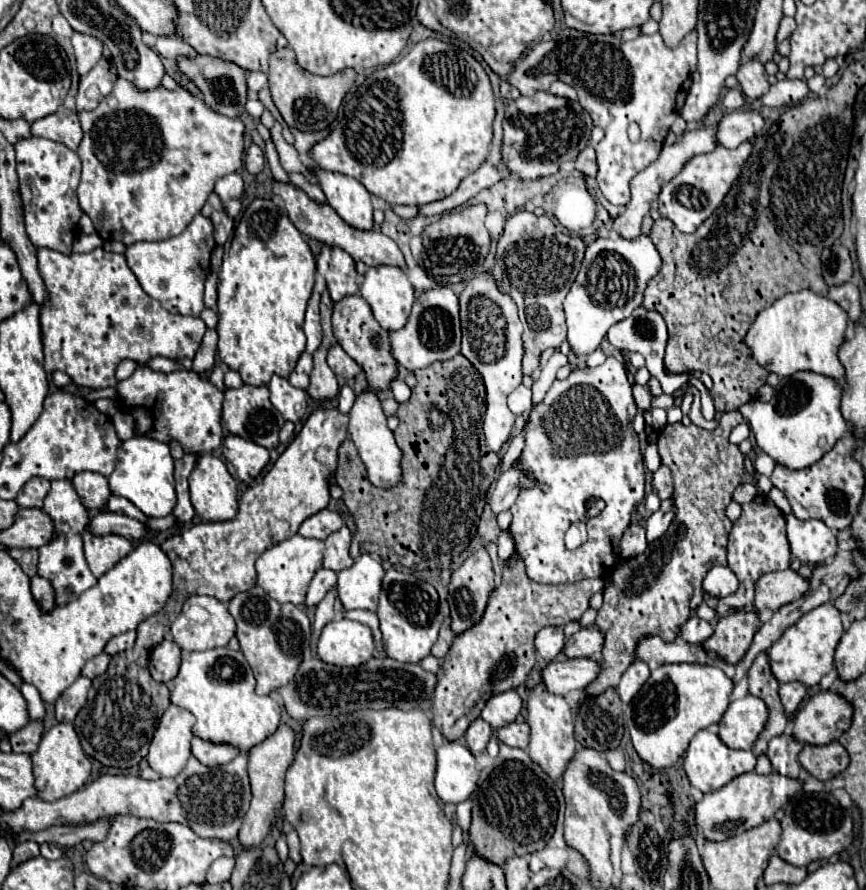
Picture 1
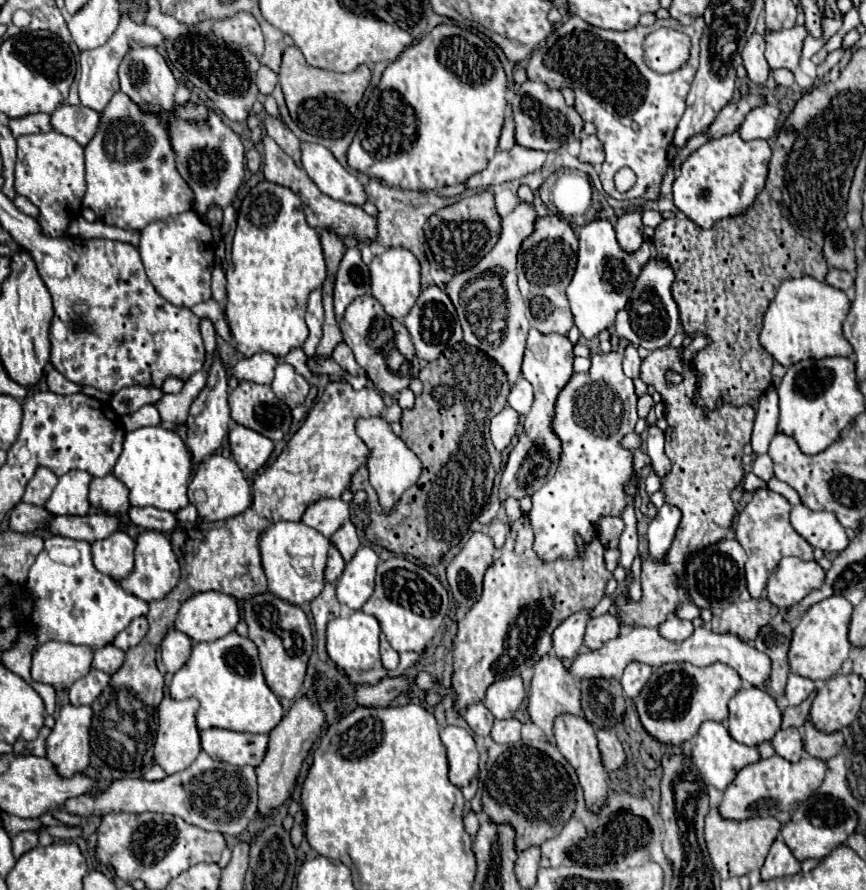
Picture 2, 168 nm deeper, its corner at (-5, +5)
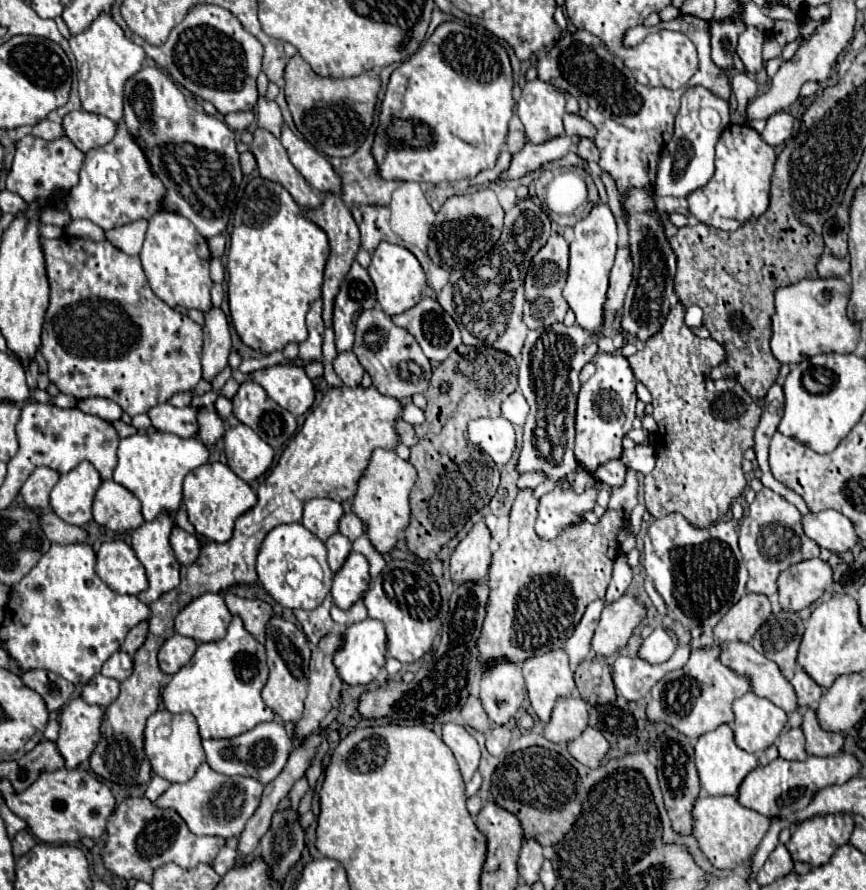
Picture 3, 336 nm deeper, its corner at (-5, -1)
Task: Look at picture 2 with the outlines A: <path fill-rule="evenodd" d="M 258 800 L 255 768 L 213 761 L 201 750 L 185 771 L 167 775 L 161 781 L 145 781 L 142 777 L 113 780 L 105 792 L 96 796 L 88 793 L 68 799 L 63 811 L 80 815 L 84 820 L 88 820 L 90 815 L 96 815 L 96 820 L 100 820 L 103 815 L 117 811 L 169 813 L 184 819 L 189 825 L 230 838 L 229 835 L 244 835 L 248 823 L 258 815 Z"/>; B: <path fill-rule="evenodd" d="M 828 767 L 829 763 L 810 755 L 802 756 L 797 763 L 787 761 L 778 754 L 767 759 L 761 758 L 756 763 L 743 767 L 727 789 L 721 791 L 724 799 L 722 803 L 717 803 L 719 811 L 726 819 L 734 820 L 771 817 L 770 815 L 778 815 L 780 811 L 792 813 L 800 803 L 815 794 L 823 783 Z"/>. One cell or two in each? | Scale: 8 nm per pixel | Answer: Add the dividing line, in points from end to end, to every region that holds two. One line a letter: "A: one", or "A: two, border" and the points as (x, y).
A: one
B: one

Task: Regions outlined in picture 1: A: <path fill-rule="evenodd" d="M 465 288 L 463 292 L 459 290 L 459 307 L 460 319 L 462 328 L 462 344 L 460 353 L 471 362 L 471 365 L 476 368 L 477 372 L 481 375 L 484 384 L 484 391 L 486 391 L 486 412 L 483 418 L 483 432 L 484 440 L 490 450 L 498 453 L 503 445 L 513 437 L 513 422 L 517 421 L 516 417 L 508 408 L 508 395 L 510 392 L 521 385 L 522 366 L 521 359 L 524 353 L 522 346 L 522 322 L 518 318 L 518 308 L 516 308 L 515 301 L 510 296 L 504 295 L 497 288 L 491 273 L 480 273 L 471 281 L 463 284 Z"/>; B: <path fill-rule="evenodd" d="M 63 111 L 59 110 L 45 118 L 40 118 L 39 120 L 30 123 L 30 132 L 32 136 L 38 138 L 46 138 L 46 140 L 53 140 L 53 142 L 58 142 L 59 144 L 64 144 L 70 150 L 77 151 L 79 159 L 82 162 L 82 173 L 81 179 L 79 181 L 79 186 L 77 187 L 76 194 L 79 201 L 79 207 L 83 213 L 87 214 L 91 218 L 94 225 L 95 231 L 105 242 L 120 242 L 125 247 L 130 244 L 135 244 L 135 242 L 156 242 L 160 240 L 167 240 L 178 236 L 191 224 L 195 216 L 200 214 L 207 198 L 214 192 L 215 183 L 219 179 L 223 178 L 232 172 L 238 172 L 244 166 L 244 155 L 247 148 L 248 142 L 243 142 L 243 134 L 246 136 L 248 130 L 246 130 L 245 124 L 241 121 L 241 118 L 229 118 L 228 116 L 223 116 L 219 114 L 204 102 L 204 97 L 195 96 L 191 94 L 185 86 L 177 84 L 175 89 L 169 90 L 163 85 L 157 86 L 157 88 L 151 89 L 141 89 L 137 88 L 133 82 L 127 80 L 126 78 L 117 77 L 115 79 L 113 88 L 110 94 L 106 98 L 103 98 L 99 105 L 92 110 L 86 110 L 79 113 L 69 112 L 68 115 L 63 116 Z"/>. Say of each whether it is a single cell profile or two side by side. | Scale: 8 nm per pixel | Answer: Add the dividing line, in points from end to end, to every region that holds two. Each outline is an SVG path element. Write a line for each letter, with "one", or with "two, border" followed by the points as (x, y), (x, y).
A: one
B: two, border (78, 113), (82, 136), (77, 150)

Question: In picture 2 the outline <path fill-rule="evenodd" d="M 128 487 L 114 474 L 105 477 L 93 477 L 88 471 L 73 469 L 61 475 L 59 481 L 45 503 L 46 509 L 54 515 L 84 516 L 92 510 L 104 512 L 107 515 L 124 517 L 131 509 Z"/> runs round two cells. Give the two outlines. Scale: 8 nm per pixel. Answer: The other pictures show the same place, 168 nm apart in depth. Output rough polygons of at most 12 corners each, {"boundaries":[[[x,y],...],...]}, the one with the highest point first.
{"boundaries":[[[73,469],[61,475],[45,503],[54,515],[92,511],[93,475]],[[114,474],[93,477],[94,511],[124,517],[128,487]]]}

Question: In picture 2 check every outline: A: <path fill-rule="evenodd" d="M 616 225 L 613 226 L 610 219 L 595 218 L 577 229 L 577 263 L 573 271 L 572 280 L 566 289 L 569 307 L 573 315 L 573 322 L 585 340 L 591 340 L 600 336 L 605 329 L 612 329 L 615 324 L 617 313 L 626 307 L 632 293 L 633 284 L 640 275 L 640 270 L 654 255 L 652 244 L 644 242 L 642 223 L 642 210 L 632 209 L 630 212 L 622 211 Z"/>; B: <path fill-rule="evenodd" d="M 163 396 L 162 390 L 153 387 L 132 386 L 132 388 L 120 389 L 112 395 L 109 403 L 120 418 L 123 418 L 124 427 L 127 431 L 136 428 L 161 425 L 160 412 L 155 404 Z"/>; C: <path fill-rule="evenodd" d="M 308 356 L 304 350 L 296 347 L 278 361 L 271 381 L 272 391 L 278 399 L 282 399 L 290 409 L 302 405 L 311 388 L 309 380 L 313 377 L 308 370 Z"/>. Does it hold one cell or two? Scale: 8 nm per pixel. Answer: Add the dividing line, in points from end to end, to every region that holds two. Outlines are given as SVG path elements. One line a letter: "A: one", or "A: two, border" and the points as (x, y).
A: two, border (615, 226), (615, 241), (626, 253), (633, 253), (643, 241)
B: two, border (154, 404), (143, 404), (133, 413), (125, 414), (122, 417)
C: two, border (283, 359), (295, 368), (308, 380)

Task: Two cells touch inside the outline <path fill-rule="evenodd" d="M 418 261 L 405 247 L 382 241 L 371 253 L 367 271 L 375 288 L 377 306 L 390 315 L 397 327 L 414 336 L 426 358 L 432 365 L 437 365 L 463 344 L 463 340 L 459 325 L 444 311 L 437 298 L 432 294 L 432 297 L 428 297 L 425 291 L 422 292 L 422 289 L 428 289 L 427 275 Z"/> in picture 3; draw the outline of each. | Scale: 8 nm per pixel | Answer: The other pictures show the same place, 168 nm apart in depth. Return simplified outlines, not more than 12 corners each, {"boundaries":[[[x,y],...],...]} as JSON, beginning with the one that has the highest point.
{"boundaries":[[[380,242],[367,271],[377,306],[391,318],[428,289],[405,247]],[[425,294],[391,319],[432,365],[463,344],[459,325]]]}

